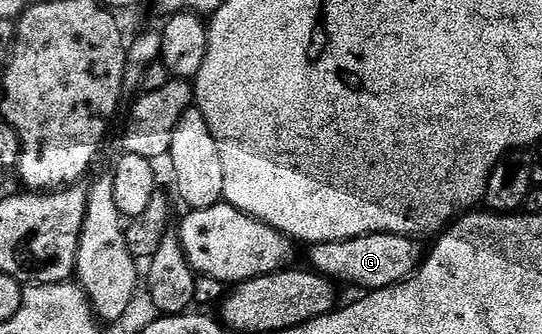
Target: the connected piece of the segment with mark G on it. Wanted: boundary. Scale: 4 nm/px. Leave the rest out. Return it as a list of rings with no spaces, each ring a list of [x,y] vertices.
[[[374,233],[363,235],[353,239],[342,241],[326,241],[325,243],[314,243],[307,248],[307,266],[315,271],[317,275],[325,275],[326,278],[335,281],[337,284],[349,283],[352,287],[361,287],[361,292],[377,291],[393,287],[396,283],[410,278],[419,268],[425,254],[425,248],[420,248],[421,240],[410,235],[387,235],[386,233]]]

